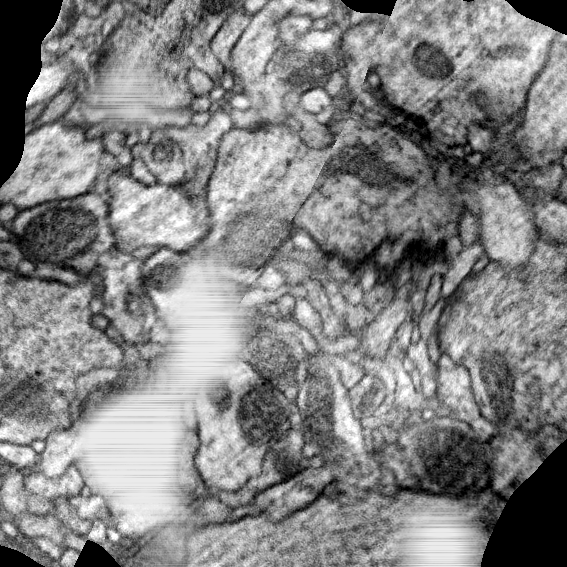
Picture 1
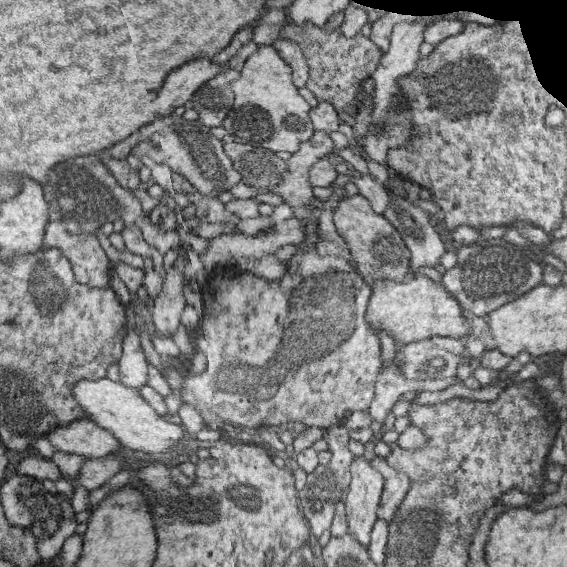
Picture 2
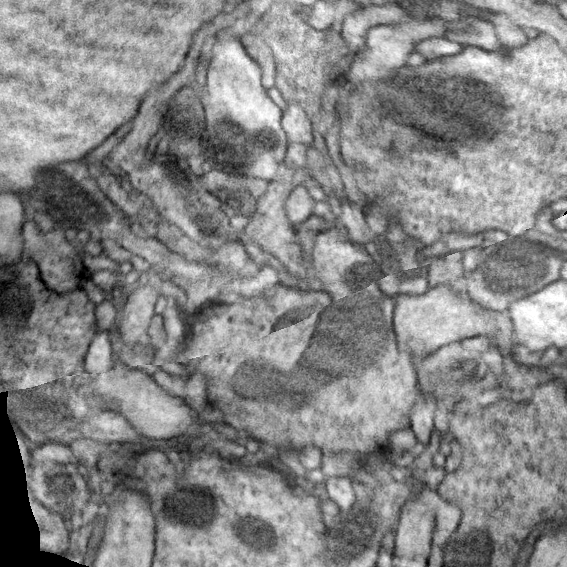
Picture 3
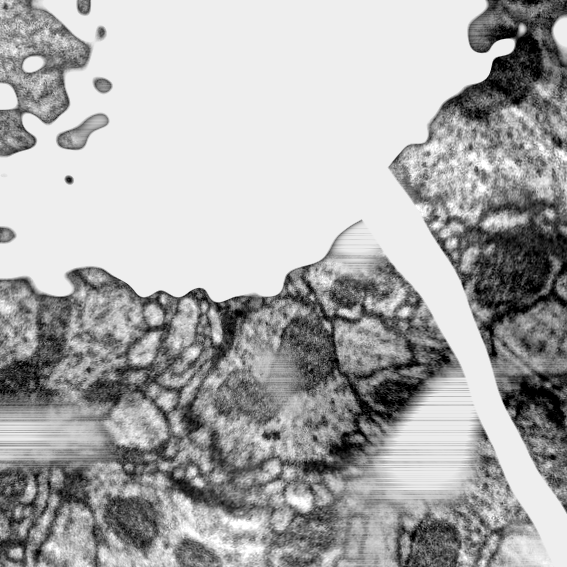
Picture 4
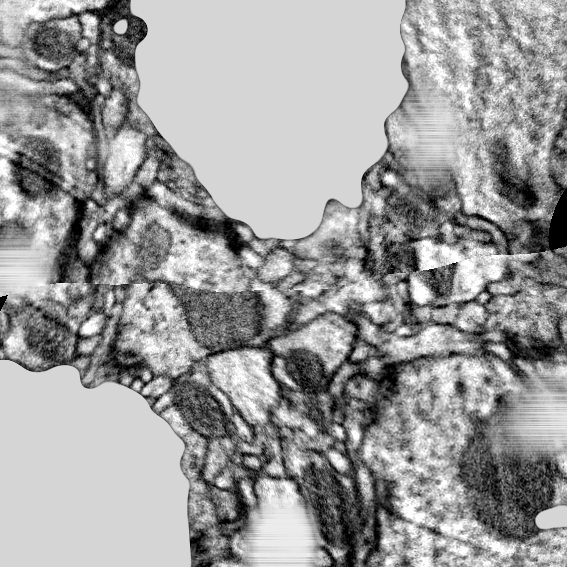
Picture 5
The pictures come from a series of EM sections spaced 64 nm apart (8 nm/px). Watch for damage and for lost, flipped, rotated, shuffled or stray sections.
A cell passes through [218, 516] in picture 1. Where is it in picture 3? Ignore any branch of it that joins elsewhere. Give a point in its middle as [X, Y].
[253, 9]

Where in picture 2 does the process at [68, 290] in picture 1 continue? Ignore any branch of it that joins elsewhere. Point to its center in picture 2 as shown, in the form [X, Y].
[484, 150]

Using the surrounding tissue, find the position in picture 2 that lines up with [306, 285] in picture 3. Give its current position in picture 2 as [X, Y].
[325, 249]

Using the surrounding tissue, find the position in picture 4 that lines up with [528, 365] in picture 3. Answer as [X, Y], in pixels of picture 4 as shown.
[508, 390]

